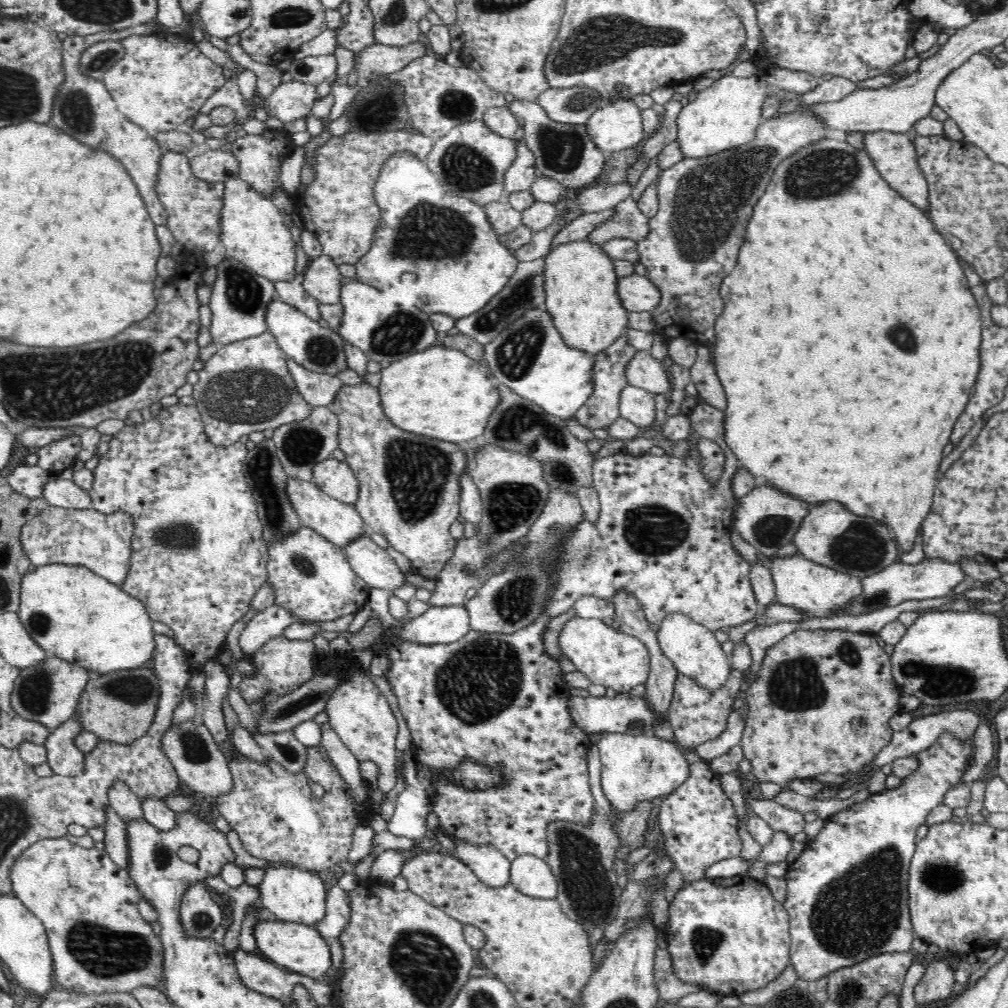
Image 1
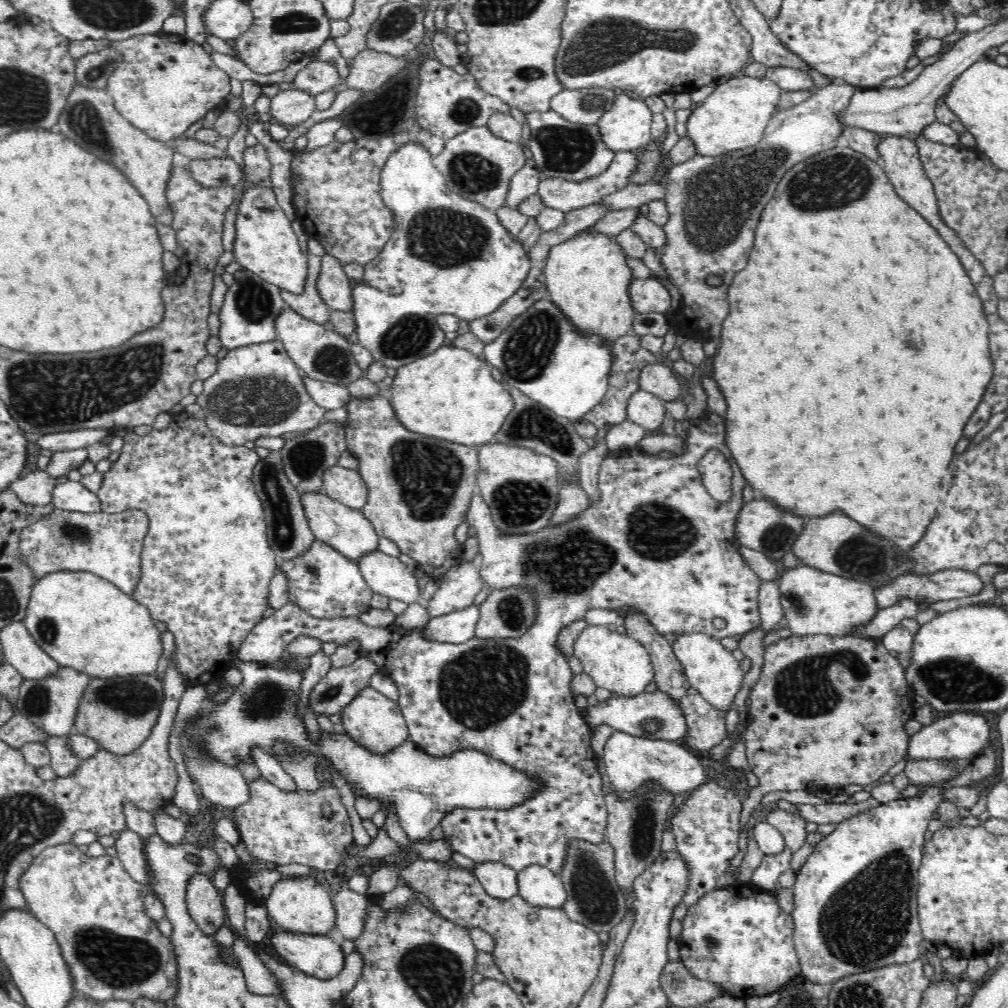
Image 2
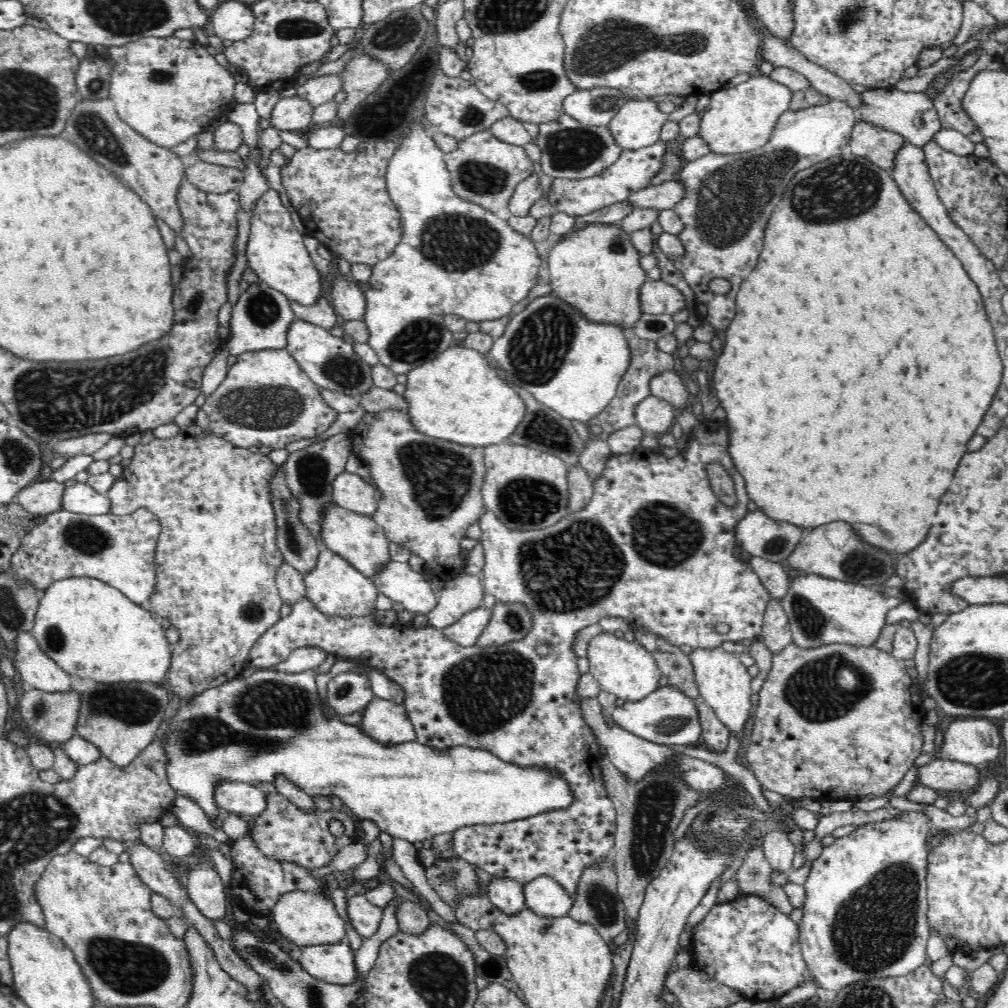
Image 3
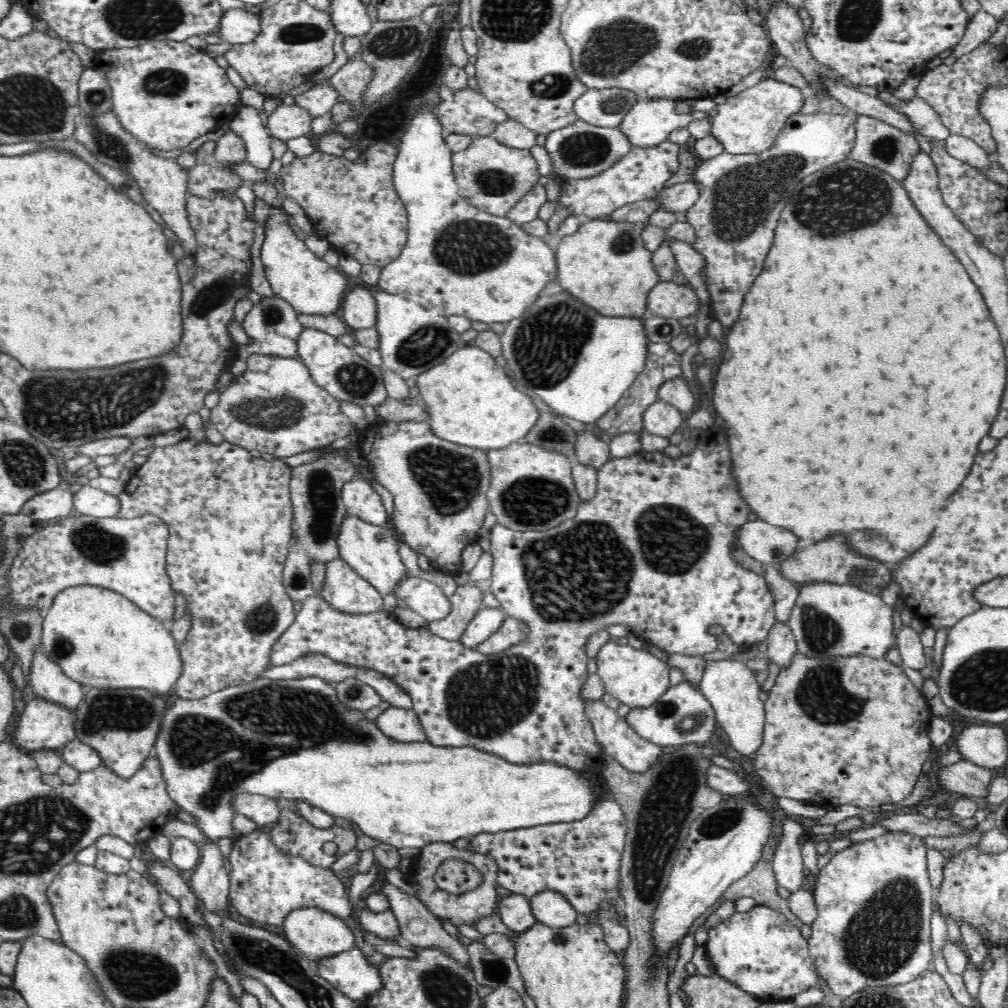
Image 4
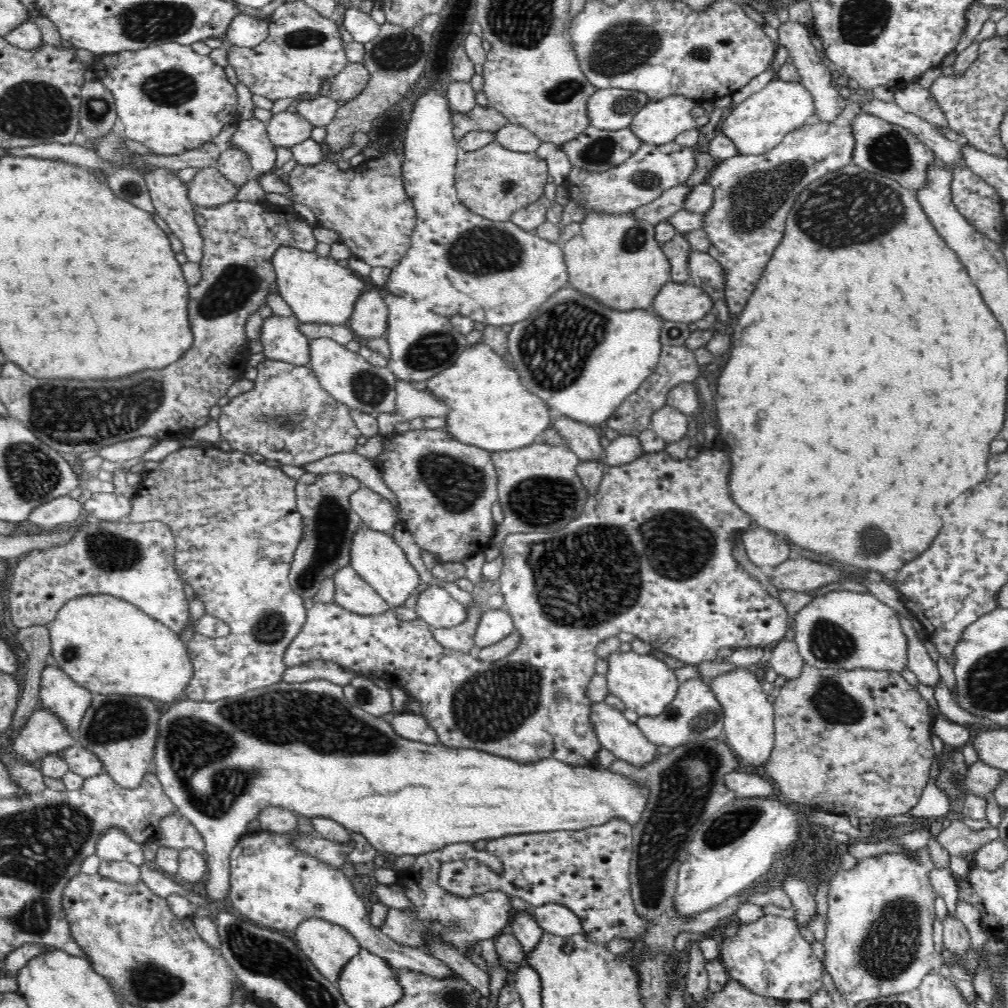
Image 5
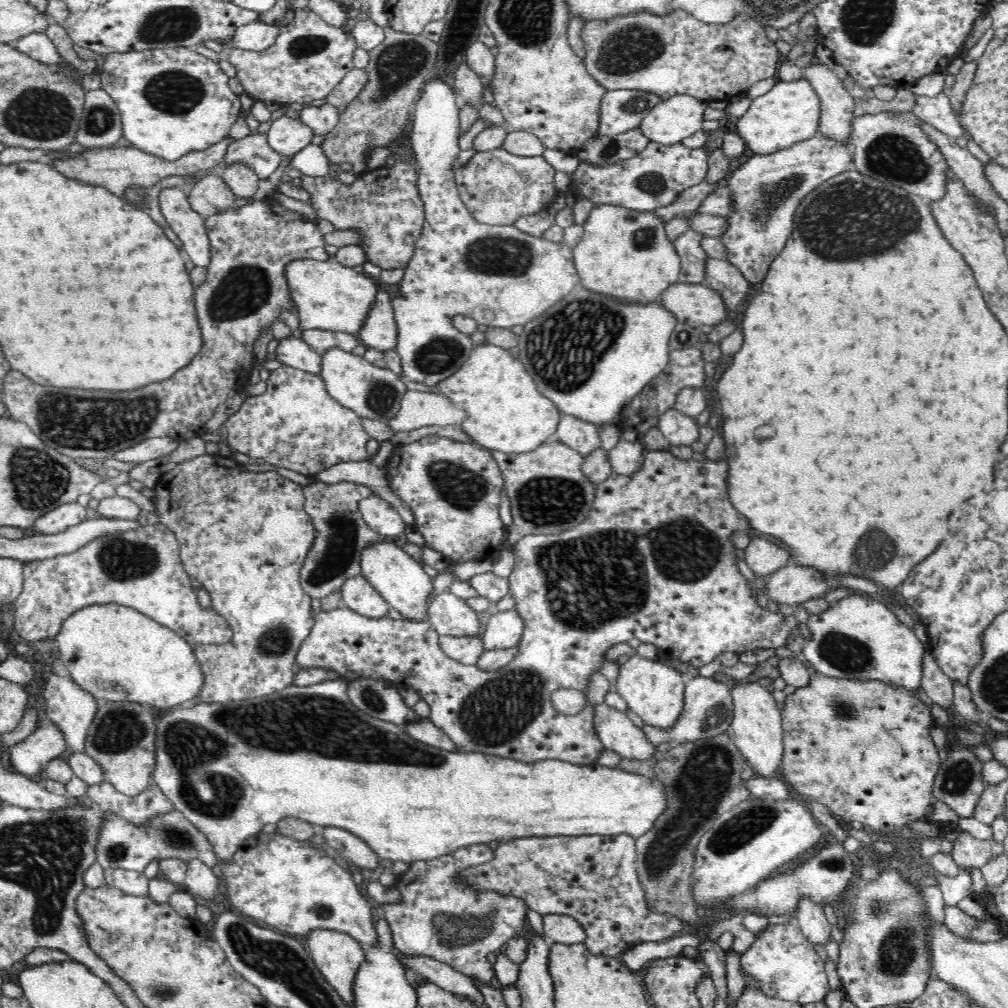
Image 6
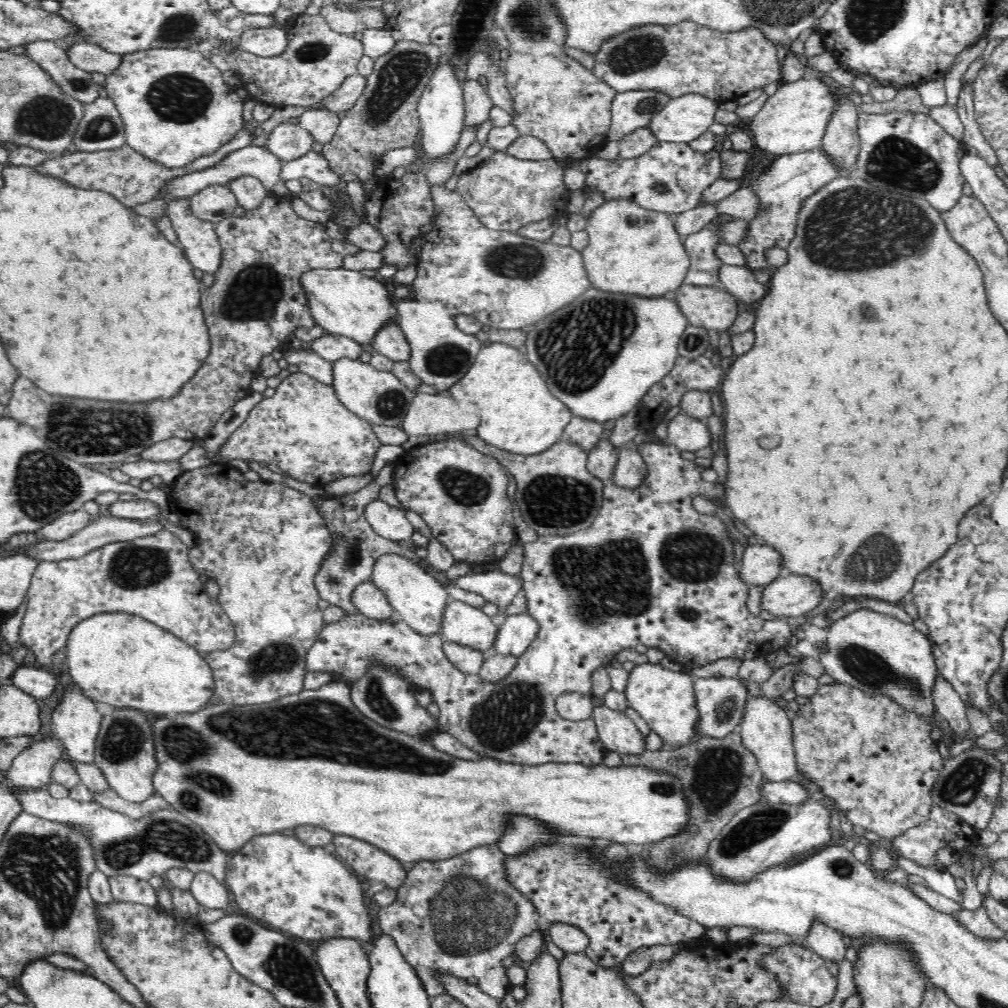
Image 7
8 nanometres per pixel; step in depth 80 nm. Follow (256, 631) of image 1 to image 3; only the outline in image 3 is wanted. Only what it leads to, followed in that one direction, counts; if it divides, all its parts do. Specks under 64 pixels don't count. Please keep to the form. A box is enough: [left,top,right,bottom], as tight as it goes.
[238,421,770,896]

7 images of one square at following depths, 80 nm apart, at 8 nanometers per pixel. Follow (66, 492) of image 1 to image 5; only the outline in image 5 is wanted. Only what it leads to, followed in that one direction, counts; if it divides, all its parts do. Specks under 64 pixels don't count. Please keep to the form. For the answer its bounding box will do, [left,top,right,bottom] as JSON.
[82,493,130,521]

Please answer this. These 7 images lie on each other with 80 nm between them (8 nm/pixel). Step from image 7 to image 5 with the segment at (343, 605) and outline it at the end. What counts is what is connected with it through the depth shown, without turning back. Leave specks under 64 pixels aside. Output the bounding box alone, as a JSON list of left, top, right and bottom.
[288,472,364,598]

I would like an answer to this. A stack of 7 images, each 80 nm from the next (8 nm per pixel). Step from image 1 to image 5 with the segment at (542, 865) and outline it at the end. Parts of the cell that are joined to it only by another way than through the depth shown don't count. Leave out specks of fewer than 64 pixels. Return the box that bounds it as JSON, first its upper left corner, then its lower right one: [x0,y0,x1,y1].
[532,903,583,936]

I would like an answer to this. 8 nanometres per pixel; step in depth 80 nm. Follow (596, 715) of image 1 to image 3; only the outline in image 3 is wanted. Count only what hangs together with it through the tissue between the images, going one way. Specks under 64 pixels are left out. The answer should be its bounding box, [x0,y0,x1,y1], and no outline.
[608,687,699,745]

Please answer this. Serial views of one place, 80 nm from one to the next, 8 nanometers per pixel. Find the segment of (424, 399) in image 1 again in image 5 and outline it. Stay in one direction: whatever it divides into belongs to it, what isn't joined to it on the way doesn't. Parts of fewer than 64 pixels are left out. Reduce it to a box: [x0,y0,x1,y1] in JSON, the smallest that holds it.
[428,342,554,453]

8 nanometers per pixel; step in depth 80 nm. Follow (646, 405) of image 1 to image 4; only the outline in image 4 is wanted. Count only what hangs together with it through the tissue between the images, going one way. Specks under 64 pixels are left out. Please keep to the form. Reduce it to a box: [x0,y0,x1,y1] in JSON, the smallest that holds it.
[643,399,686,439]

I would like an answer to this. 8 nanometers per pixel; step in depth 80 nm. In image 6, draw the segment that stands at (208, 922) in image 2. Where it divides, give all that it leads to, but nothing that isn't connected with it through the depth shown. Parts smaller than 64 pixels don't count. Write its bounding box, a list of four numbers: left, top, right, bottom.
[152,679,668,869]

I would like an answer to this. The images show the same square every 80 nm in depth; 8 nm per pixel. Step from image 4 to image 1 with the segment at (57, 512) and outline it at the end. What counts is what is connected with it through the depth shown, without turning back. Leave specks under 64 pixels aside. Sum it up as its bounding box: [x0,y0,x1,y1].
[7,465,52,499]

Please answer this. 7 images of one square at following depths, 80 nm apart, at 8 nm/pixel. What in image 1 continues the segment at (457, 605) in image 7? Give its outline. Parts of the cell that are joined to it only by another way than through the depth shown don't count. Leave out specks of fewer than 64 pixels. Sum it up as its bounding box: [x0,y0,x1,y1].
[342,533,405,592]

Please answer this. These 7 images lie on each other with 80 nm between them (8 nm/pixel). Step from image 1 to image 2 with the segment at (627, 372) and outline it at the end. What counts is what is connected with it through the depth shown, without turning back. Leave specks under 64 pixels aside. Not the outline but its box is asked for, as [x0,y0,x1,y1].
[639,364,682,402]

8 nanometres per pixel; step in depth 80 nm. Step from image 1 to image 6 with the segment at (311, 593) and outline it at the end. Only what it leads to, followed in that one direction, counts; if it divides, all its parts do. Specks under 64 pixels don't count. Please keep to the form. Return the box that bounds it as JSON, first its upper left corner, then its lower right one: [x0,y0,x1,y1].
[341,576,393,617]

